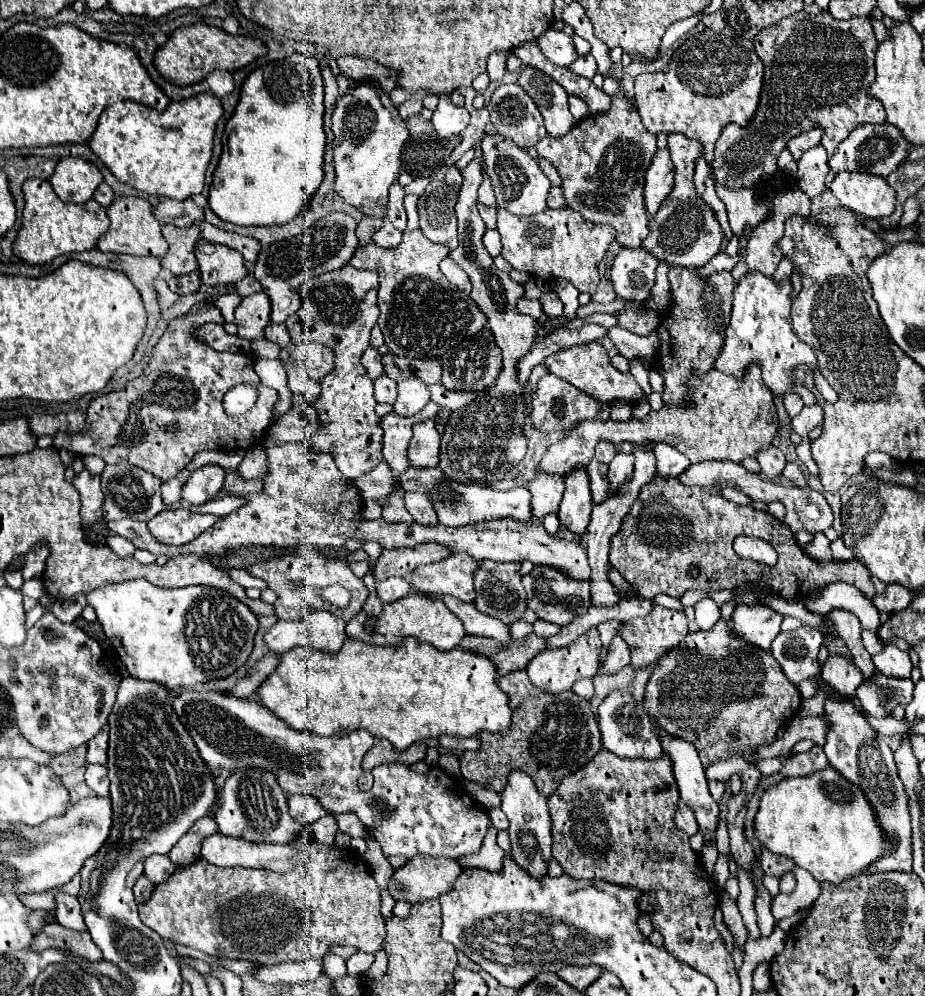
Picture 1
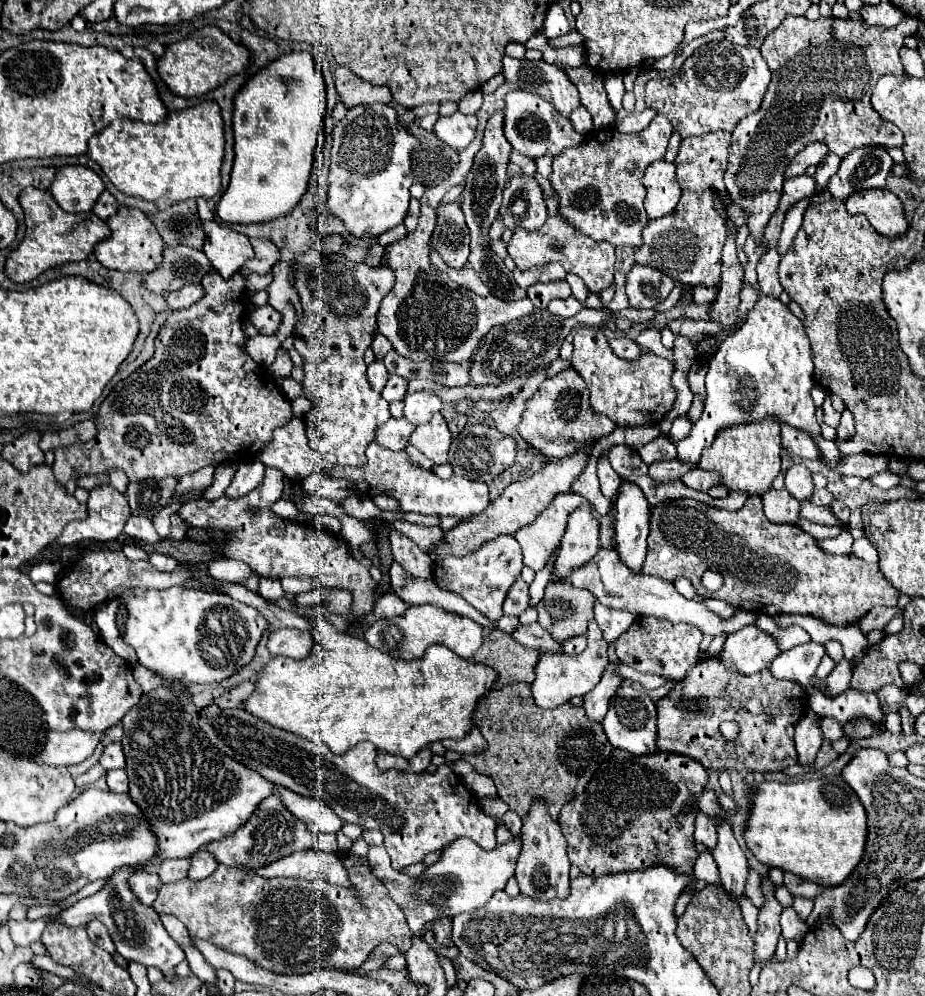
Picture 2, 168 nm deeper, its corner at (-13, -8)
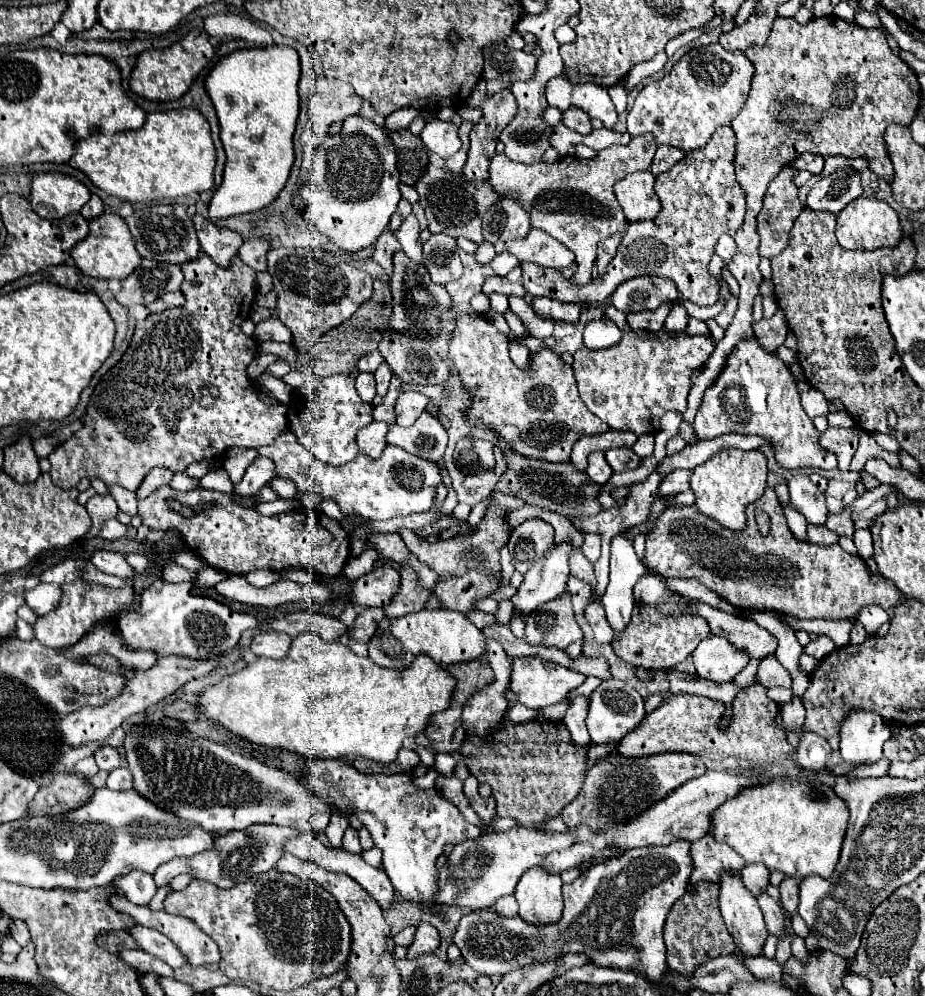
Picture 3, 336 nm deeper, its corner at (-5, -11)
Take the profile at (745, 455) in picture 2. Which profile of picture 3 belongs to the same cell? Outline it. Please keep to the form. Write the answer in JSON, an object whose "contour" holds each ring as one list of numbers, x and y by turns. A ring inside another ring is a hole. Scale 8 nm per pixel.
{"contour":[[723,449,703,465,697,465,691,475,691,491,695,493,695,507,717,521,719,525,741,531,745,527,745,507,757,501,765,491,767,479,767,459,759,451,741,451,741,449]]}

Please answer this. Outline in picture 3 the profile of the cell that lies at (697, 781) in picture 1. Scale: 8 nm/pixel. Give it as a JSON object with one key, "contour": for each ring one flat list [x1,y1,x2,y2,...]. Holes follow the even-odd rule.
{"contour":[[725,875,719,883,719,909,725,919,727,931,733,935,739,951,749,955,761,955,769,931,763,921,763,913,755,895,751,895,737,875]]}

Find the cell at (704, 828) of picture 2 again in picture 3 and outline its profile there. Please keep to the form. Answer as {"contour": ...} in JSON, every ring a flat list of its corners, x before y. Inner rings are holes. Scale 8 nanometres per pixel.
{"contour":[[709,833,693,843,693,861,695,869,690,876,691,883,719,883,723,873,739,873,745,867,741,855,737,855,729,845,717,843]]}

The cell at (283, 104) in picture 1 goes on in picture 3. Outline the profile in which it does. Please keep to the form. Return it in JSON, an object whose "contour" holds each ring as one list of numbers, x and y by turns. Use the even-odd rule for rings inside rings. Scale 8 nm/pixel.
{"contour":[[271,45,263,49,239,49,215,63,205,77,205,91,215,107,221,127,221,141,227,153,223,183,209,203,209,217,221,219,241,213,253,213,269,205,285,187,293,165,293,135,299,119,299,55,293,47]]}

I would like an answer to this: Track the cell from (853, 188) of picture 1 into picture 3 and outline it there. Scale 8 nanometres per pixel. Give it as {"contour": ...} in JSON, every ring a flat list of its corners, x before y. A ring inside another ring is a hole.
{"contour":[[865,197,855,199,837,215,837,225,839,227,835,235,843,249,875,251,881,247,897,247,897,243,903,237,903,229,895,209,889,207,885,201,877,201,877,199,865,199]]}

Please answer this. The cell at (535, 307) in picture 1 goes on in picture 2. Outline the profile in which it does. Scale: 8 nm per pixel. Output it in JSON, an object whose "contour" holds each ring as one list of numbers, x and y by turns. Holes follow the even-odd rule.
{"contour":[[421,206,421,216,415,232,405,240,385,248,381,266,389,266,395,272,395,286,381,302,377,312,377,330,383,334,393,348,413,362,457,362,467,364,481,344,485,334,499,324,525,318,533,314,529,298,505,304,495,296,477,296,471,290,457,286,449,276,431,264,431,234,435,228,435,210]]}

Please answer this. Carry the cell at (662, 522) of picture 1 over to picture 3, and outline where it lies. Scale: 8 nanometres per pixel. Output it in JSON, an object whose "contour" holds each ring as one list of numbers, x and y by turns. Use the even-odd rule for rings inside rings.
{"contour":[[765,489,763,497,757,503,747,507,747,527,745,531,725,531,719,523,705,519,693,505,691,507,669,507,665,509,655,529,647,533,647,557,645,565,661,571,667,577,693,577,699,579,709,589,717,591,723,599,727,599,737,609,761,609,761,611,779,611,797,619,857,619,859,609,865,605,881,605,883,609,895,607,901,599,901,591,887,579,873,583,871,571,857,555,843,551,839,545,819,547,813,543,797,541,787,527,783,507,773,489],[755,511,775,513,775,521,771,519,769,535,761,535,755,521]]}

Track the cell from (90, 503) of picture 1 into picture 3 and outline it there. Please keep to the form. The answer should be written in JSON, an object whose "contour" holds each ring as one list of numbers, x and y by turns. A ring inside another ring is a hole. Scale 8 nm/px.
{"contour":[[95,495,87,501,87,513,91,515,91,521,93,521,93,527,91,531,87,533,87,537,95,537,103,525,105,519,109,517,115,517,117,515,117,503,113,503,113,497,111,495]]}

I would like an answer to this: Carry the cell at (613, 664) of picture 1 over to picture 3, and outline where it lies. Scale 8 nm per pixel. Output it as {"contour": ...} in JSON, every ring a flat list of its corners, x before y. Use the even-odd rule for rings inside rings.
{"contour":[[577,697,563,715,563,723,569,729,573,743,579,747,587,747,591,743,591,737,585,727,585,703,587,703,587,697]]}

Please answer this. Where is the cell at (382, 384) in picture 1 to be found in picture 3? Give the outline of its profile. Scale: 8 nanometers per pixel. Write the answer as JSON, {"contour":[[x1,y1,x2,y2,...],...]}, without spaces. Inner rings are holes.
{"contour":[[381,363,375,371,375,381,377,381,377,393,381,397,387,395,387,389,389,389,389,381,391,381,391,369,387,363]]}

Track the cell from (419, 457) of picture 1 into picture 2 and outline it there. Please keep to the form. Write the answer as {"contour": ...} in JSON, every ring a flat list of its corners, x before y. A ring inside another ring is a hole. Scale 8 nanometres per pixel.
{"contour":[[435,412,435,416,427,424,417,426,409,444,423,452,429,460,433,460,433,464,445,464,451,446,451,432,441,412]]}

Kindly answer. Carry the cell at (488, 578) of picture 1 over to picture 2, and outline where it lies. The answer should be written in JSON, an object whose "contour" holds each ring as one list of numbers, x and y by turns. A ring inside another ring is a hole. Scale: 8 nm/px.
{"contour":[[517,578,505,596,503,614,521,616,527,610,527,606,529,606,529,586,521,578]]}

